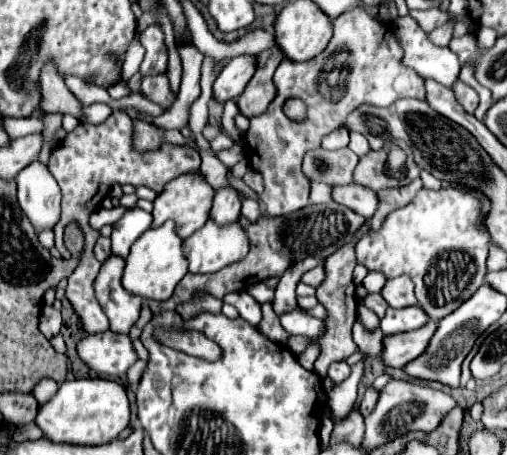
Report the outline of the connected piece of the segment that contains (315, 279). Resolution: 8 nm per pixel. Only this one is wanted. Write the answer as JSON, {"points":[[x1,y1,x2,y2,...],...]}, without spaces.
{"points":[[318,265,318,267,310,269,310,271,306,271,300,281,306,283,306,285,312,285,312,287,318,287,322,283,322,279,324,279,324,265]]}

